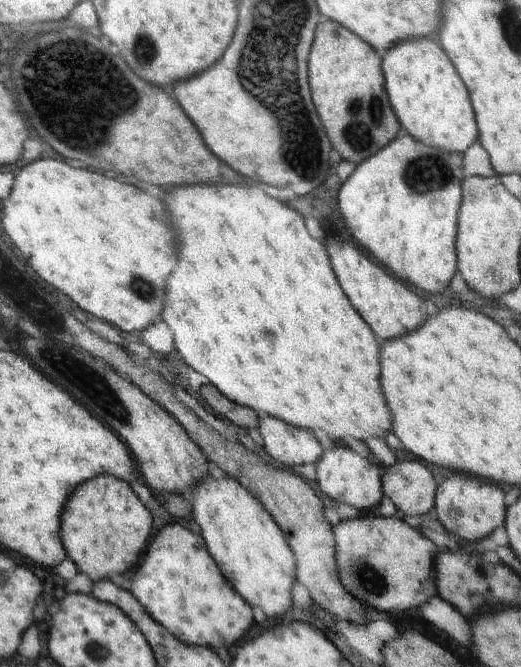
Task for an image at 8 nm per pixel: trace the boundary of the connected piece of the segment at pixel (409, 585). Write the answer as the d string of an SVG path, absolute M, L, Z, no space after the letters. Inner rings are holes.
M372 512L339 523L332 525L338 578L356 600L389 616L391 612L410 611L410 608L424 604L436 592L434 586L439 550L432 540L406 524L401 517L384 518Z

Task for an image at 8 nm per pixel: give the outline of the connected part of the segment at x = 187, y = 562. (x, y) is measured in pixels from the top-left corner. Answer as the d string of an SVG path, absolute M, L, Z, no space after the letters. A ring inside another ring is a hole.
M166 524L150 542L142 562L130 573L130 591L136 600L172 636L184 644L222 648L238 642L252 624L250 606L234 592L204 546L203 536L180 524Z

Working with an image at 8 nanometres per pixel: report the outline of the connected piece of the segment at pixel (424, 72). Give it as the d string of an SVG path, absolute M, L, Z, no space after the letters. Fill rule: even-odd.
M410 38L410 40L395 44L381 55L382 72L386 78L386 92L390 96L394 114L402 126L403 133L408 132L412 138L420 140L422 144L444 150L446 154L452 154L452 152L465 154L466 148L470 148L470 144L474 144L479 138L474 109L464 81L460 80L454 65L438 41Z

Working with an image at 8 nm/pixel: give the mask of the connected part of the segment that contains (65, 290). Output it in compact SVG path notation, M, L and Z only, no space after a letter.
M40 158L16 174L12 194L2 212L2 226L26 258L26 264L30 264L48 286L68 296L80 310L124 332L144 330L144 326L158 316L162 306L162 280L166 276L164 268L172 254L168 212L166 204L158 198L116 178L72 168L64 160Z

